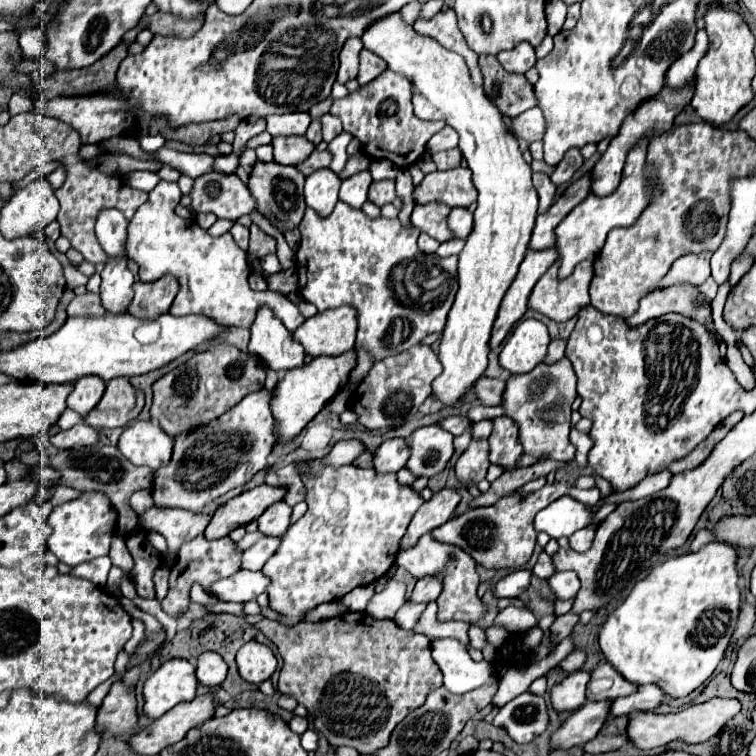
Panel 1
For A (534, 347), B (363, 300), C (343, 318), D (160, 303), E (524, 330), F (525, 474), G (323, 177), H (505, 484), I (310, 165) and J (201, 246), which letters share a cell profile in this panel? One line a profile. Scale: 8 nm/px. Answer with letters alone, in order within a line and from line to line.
A E
B
C
D
F H
G
I
J

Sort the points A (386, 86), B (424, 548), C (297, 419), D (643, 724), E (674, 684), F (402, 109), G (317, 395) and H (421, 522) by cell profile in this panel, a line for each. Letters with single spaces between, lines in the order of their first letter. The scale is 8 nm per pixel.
A F
B
C G
D
E
H

